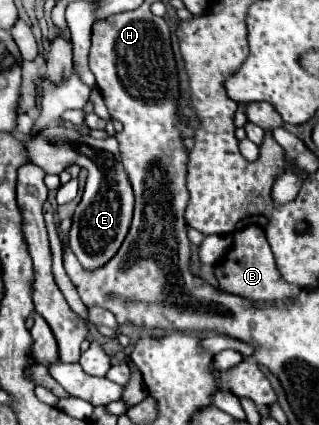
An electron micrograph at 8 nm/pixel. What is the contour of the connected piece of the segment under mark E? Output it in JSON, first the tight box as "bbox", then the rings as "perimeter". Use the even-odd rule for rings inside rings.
{"bbox":[22,126,134,270],"perimeter":[[[48,126],[34,136],[24,136],[22,142],[28,162],[44,168],[46,174],[52,174],[52,162],[72,162],[88,170],[88,182],[96,184],[96,198],[86,200],[86,204],[76,210],[76,222],[72,222],[72,252],[86,270],[108,264],[128,234],[134,208],[134,192],[122,168],[116,138],[110,136],[106,140],[96,140],[78,134],[74,128]]]}

